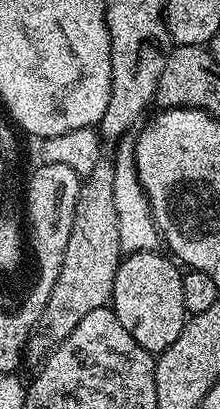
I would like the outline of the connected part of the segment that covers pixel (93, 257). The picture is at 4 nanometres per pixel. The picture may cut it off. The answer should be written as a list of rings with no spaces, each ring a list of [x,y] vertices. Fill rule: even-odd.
[[[103,156],[99,164],[90,174],[81,178],[79,196],[75,200],[75,212],[71,220],[71,236],[67,236],[67,252],[63,256],[63,269],[59,272],[59,280],[55,280],[55,288],[51,288],[51,300],[47,300],[47,308],[43,308],[43,316],[39,316],[37,329],[30,336],[29,342],[25,345],[24,361],[33,365],[33,368],[40,367],[41,363],[48,358],[49,353],[67,336],[71,336],[75,324],[87,316],[87,312],[95,312],[95,308],[109,306],[113,296],[113,285],[117,269],[121,266],[123,253],[120,246],[119,212],[115,206],[115,168],[112,157]]]

